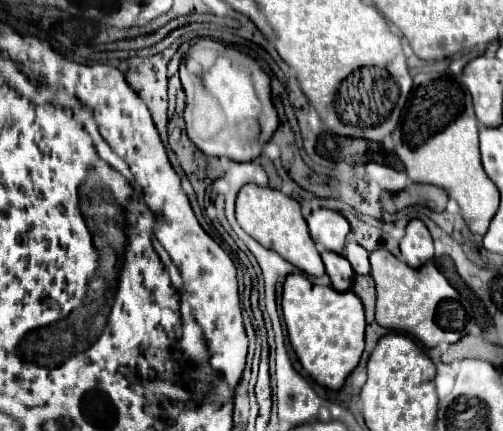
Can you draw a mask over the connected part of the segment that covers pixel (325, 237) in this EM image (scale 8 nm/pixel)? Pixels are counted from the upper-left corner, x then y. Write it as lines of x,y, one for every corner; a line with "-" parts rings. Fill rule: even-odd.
331,209
313,211
307,219
311,237
319,251
333,251
341,253
345,247
345,237
349,233
347,219

